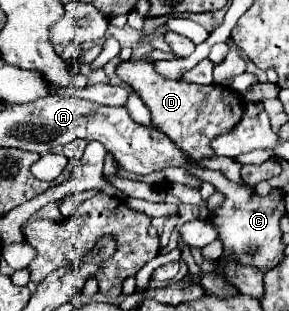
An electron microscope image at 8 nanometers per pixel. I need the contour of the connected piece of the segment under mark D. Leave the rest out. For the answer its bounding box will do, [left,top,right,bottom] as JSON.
[117,59,245,161]

